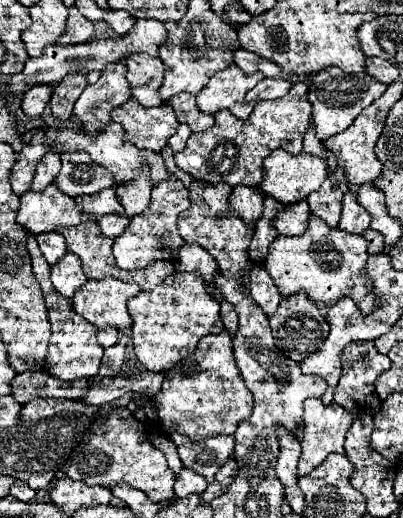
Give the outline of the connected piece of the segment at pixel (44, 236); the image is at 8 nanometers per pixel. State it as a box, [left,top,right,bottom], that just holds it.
[36,231,66,265]

